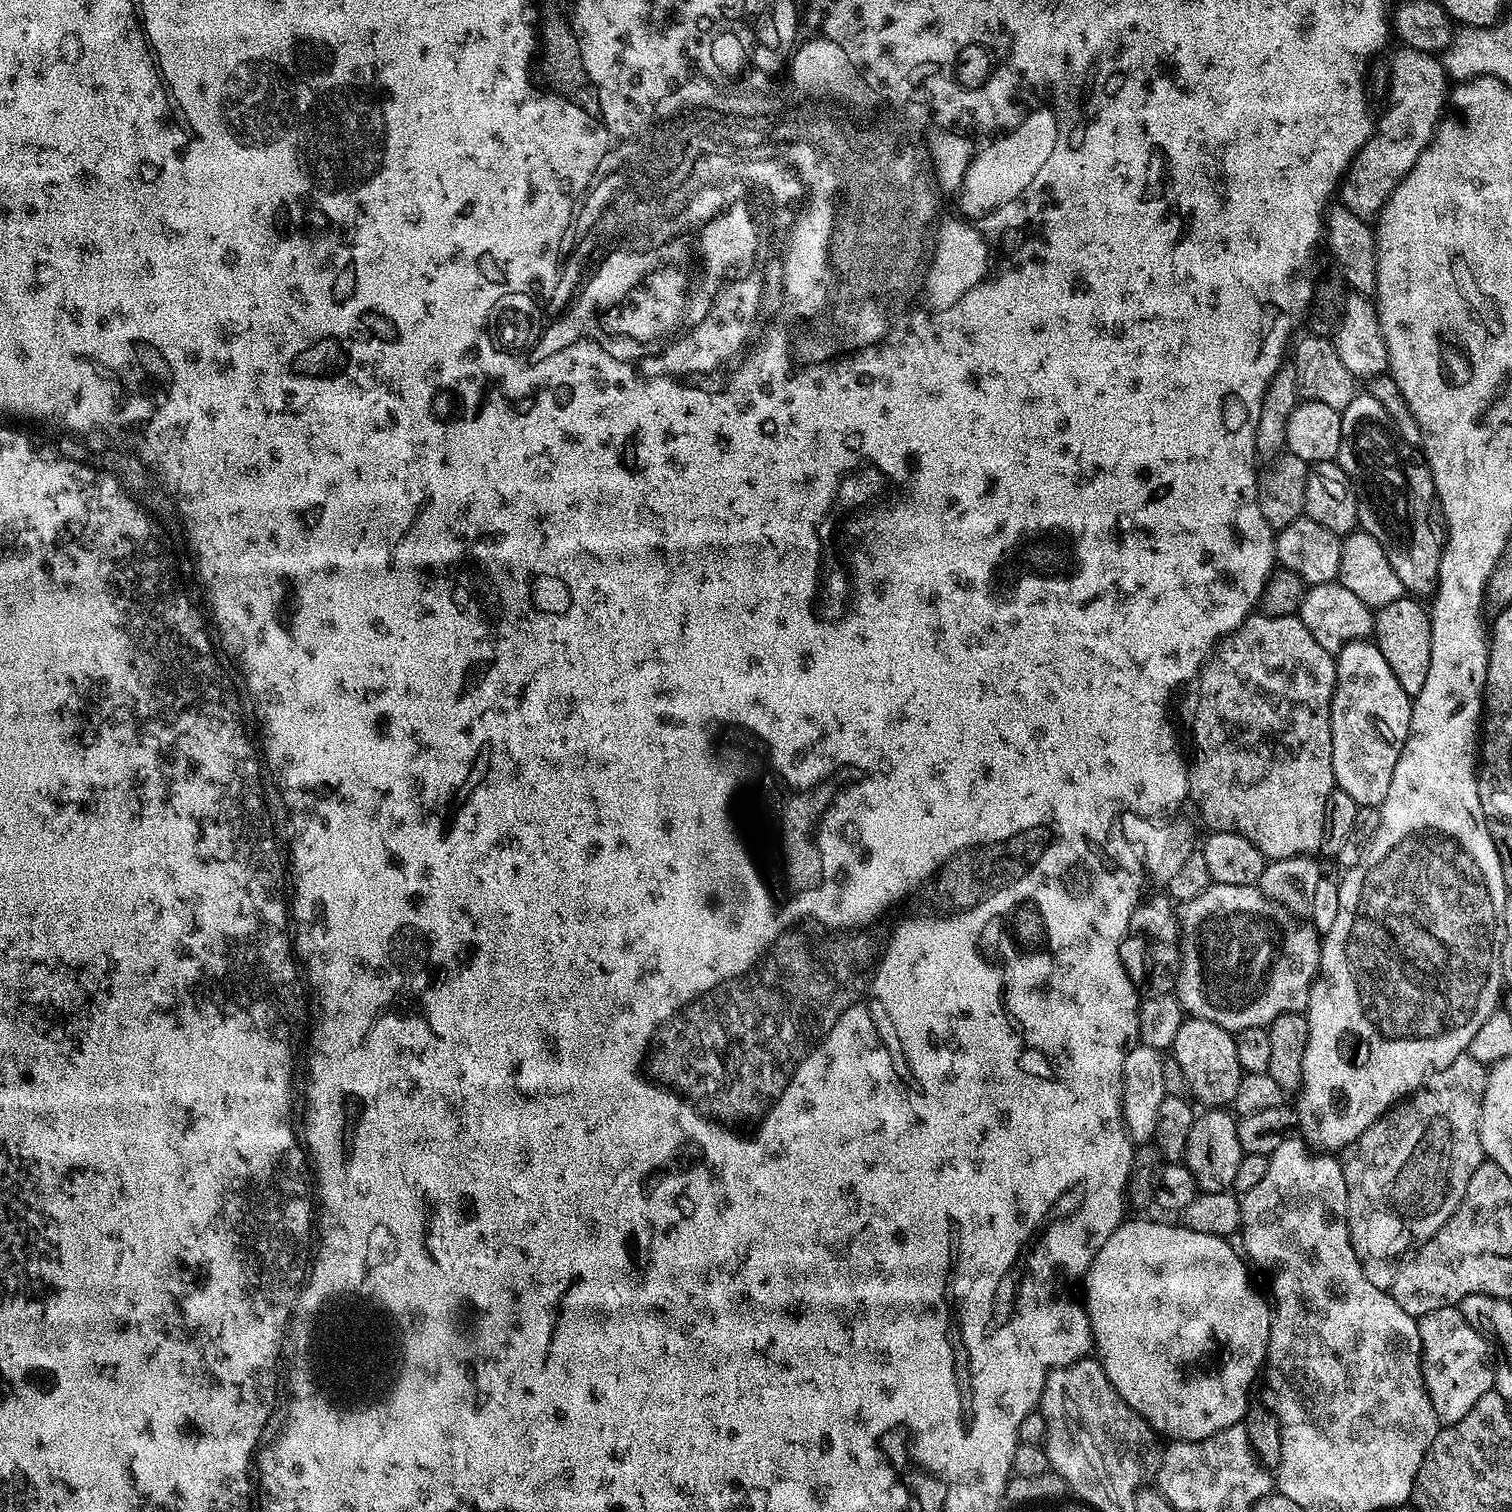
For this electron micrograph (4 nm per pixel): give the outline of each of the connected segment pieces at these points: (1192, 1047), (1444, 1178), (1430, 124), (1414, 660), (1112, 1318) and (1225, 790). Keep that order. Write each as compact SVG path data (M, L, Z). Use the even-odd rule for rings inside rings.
M1197 1016L1185 1018L1170 1052L1178 1066L1182 1066L1182 1074L1186 1074L1188 1088L1193 1097L1196 1095L1204 1106L1231 1105L1234 1094L1238 1094L1238 1082L1242 1075L1233 1033Z
M1467 1054L1454 1058L1454 1062L1450 1062L1450 1066L1428 1075L1416 1091L1404 1097L1400 1103L1393 1104L1353 1144L1343 1149L1342 1163L1344 1165L1344 1177L1346 1178L1346 1194L1348 1195L1348 1229L1350 1230L1350 1242L1354 1246L1356 1256L1360 1261L1367 1262L1369 1265L1371 1265L1370 1263L1380 1264L1383 1260L1397 1259L1396 1261L1399 1261L1405 1254L1411 1253L1417 1246L1425 1244L1431 1236L1438 1234L1438 1230L1442 1230L1442 1226L1448 1221L1450 1214L1454 1214L1454 1210L1458 1210L1458 1206L1462 1202L1462 1194L1466 1194L1466 1182L1470 1182L1474 1170L1478 1170L1478 1166L1485 1163L1486 1160L1480 1141L1480 1115L1482 1114L1482 1102L1488 1085L1488 1074L1489 1069L1485 1064L1470 1058Z
M1403 46L1397 49L1392 60L1392 93L1388 96L1388 109L1381 120L1379 117L1372 137L1352 160L1338 190L1339 203L1348 208L1350 214L1358 214L1358 218L1369 222L1380 215L1390 194L1402 178L1410 174L1422 150L1426 150L1441 123L1444 104L1446 108L1450 100L1450 77L1439 55Z
M1406 594L1401 600L1390 602L1390 606L1379 608L1374 616L1374 642L1382 650L1382 658L1386 658L1398 686L1413 698L1422 690L1430 668L1430 612L1420 604L1423 603L1419 599Z
M1125 1219L1124 1223L1118 1226L1118 1230L1114 1230L1114 1234L1106 1238L1106 1246L1098 1250L1094 1262L1089 1266L1082 1281L1082 1289L1084 1288L1082 1303L1088 1311L1088 1321L1092 1327L1095 1359L1100 1361L1106 1378L1110 1378L1110 1386L1114 1386L1114 1390L1122 1394L1122 1402L1126 1402L1126 1406L1134 1409L1161 1437L1168 1436L1169 1441L1205 1440L1218 1434L1218 1430L1226 1430L1226 1426L1241 1423L1247 1416L1250 1407L1248 1391L1251 1390L1256 1375L1259 1372L1261 1375L1262 1365L1268 1355L1272 1308L1267 1299L1264 1301L1252 1289L1252 1284L1248 1281L1249 1265L1245 1257L1239 1251L1236 1253L1228 1245L1231 1243L1225 1237L1198 1234L1198 1230L1190 1230L1179 1223L1176 1224L1159 1224L1156 1220Z
M1253 614L1247 616L1242 626L1238 626L1216 645L1212 655L1200 669L1199 684L1200 697L1196 700L1196 713L1192 716L1192 740L1196 743L1196 753L1190 756L1188 765L1188 795L1191 803L1196 803L1197 810L1209 824L1209 829L1217 832L1237 832L1250 838L1250 842L1254 842L1254 846L1258 846L1258 850L1262 850L1268 860L1285 860L1319 853L1326 822L1326 798L1330 798L1333 788L1336 787L1332 745L1332 695L1336 689L1336 662L1333 653L1322 650L1322 646L1314 642L1314 634L1306 630L1299 615Z

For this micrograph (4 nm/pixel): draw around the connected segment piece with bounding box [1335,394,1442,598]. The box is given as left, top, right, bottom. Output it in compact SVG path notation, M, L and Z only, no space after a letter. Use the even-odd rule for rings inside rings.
M1357 394L1350 406L1340 413L1340 421L1342 442L1338 442L1335 461L1346 478L1350 478L1352 491L1356 493L1359 527L1378 538L1405 593L1416 598L1431 597L1436 587L1442 547L1428 521L1428 507L1434 504L1434 497L1428 492L1431 470L1417 453L1417 457L1412 453L1415 452L1413 445L1396 435L1382 402L1371 394Z

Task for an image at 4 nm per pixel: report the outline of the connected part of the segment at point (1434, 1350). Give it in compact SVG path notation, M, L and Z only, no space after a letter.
M1459 1307L1430 1310L1430 1314L1419 1317L1420 1365L1424 1375L1424 1385L1430 1394L1434 1414L1441 1425L1453 1424L1470 1411L1470 1406L1482 1398L1482 1394L1494 1388L1494 1357L1492 1349L1466 1322Z

